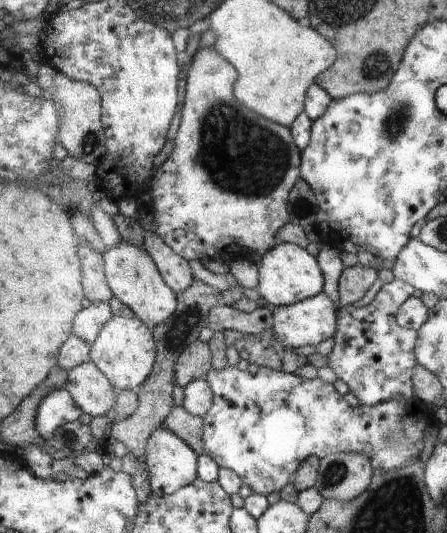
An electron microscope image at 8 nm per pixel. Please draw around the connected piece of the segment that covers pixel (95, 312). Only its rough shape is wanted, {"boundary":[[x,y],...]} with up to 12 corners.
{"boundary":[[108,302],[88,303],[74,334],[93,346],[111,316]]}

